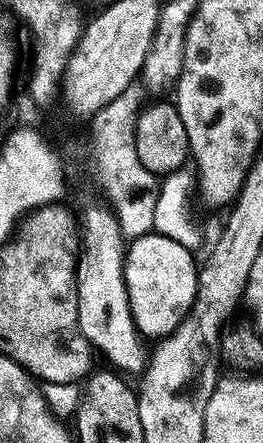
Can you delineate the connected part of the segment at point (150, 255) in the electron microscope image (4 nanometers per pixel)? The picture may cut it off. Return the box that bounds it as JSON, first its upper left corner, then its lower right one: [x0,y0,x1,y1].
[123,232,199,340]

